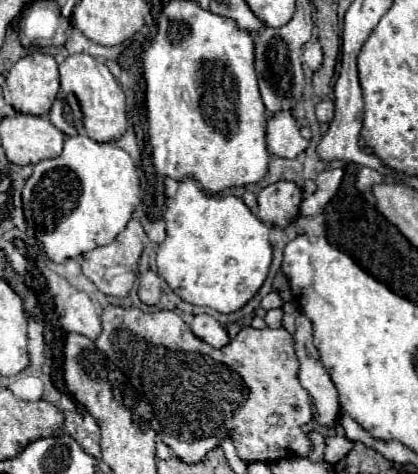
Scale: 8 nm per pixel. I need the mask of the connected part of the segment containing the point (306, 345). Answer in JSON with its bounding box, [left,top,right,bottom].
[294,314,342,428]

